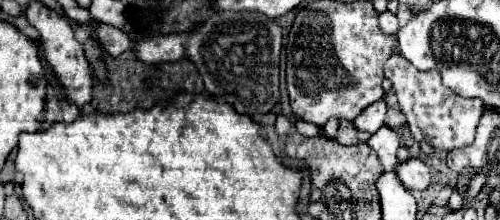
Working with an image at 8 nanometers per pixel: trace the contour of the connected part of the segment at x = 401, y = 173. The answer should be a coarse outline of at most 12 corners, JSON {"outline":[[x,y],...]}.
{"outline":[[422,159],[396,165],[404,189],[416,193],[428,187],[432,175]]}

